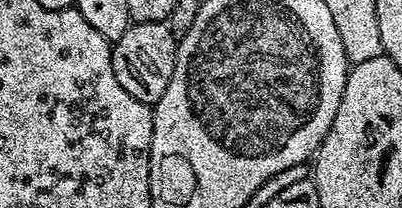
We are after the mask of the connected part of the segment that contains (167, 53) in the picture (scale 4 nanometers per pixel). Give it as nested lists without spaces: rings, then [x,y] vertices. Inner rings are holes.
[[[132,23],[125,37],[121,37],[111,48],[113,73],[121,81],[121,89],[137,101],[153,105],[165,93],[175,68],[175,48],[177,36],[167,23]]]

